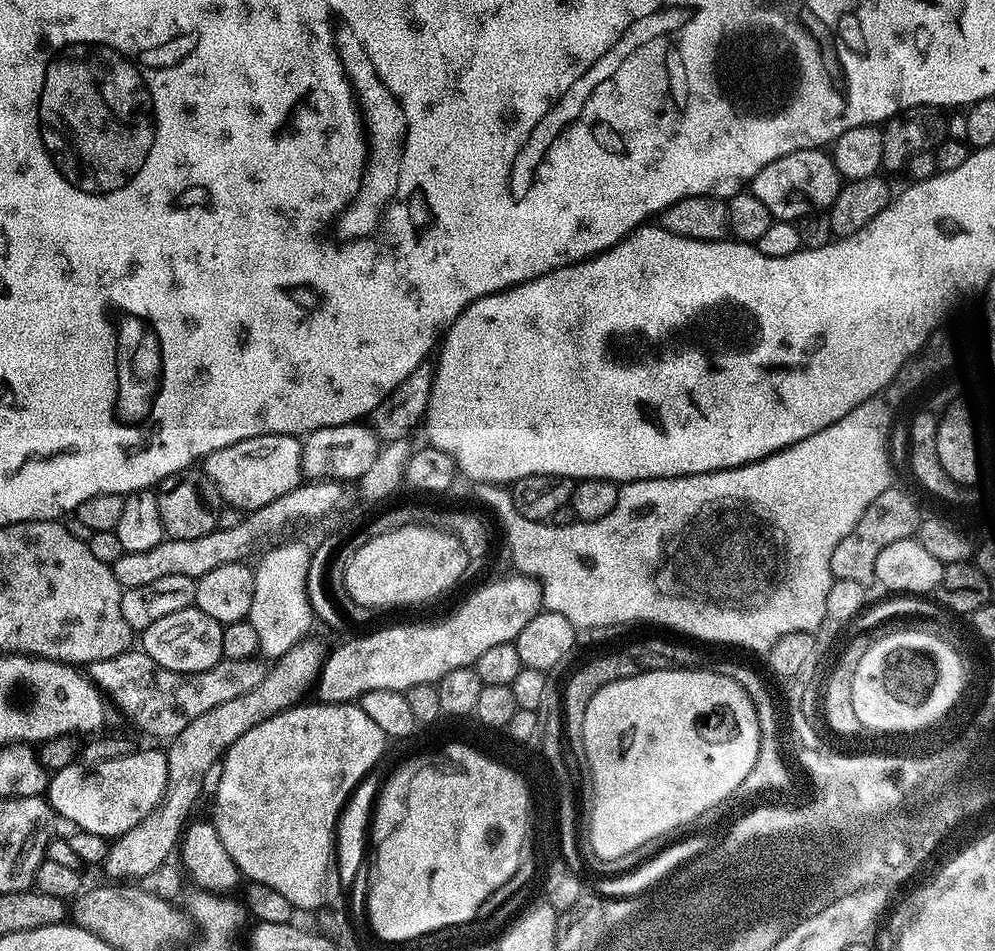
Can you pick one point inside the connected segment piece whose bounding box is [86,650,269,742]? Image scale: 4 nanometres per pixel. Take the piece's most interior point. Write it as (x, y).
(162, 702)

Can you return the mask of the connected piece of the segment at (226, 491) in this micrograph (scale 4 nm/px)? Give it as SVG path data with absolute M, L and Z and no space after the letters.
M266 434L265 436L246 438L242 442L234 442L234 446L222 446L222 450L214 450L204 457L202 472L210 481L211 487L218 490L221 501L227 507L240 508L247 514L266 506L266 502L274 502L274 498L282 498L282 494L290 494L290 490L294 490L300 485L304 476L302 470L303 449L303 443L294 436Z

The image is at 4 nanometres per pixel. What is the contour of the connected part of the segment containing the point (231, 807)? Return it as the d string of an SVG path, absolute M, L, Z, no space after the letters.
M349 702L346 704L300 704L289 706L276 713L275 716L264 720L258 726L246 730L246 734L239 736L228 748L222 757L222 762L230 762L230 798L222 802L210 802L210 821L216 827L219 838L222 840L226 853L240 868L241 873L249 881L265 884L273 890L278 890L290 902L296 910L312 908L319 910L326 904L324 895L328 887L339 889L339 874L336 872L336 824L339 822L340 812L351 794L355 791L360 781L376 768L375 764L384 756L384 743L386 737L382 730L372 719L360 709L359 703Z

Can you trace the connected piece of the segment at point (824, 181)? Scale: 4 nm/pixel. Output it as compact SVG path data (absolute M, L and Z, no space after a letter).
M807 148L806 150L786 154L774 162L762 166L762 170L758 170L758 174L750 181L752 196L758 198L758 202L762 202L762 206L766 206L766 210L770 210L773 221L787 220L795 222L803 216L811 216L821 210L827 210L831 208L834 198L838 198L841 187L842 178L834 166L831 155L827 151L818 148Z

